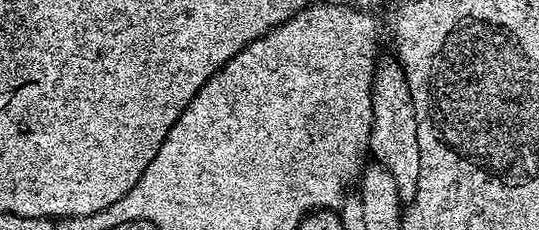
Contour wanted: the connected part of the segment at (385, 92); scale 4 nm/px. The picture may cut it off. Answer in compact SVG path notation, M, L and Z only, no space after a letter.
M398 61L387 62L375 71L373 93L371 96L371 131L370 149L386 166L399 189L399 201L410 204L415 199L415 189L419 179L419 149L417 148L417 108L411 95L408 75Z

